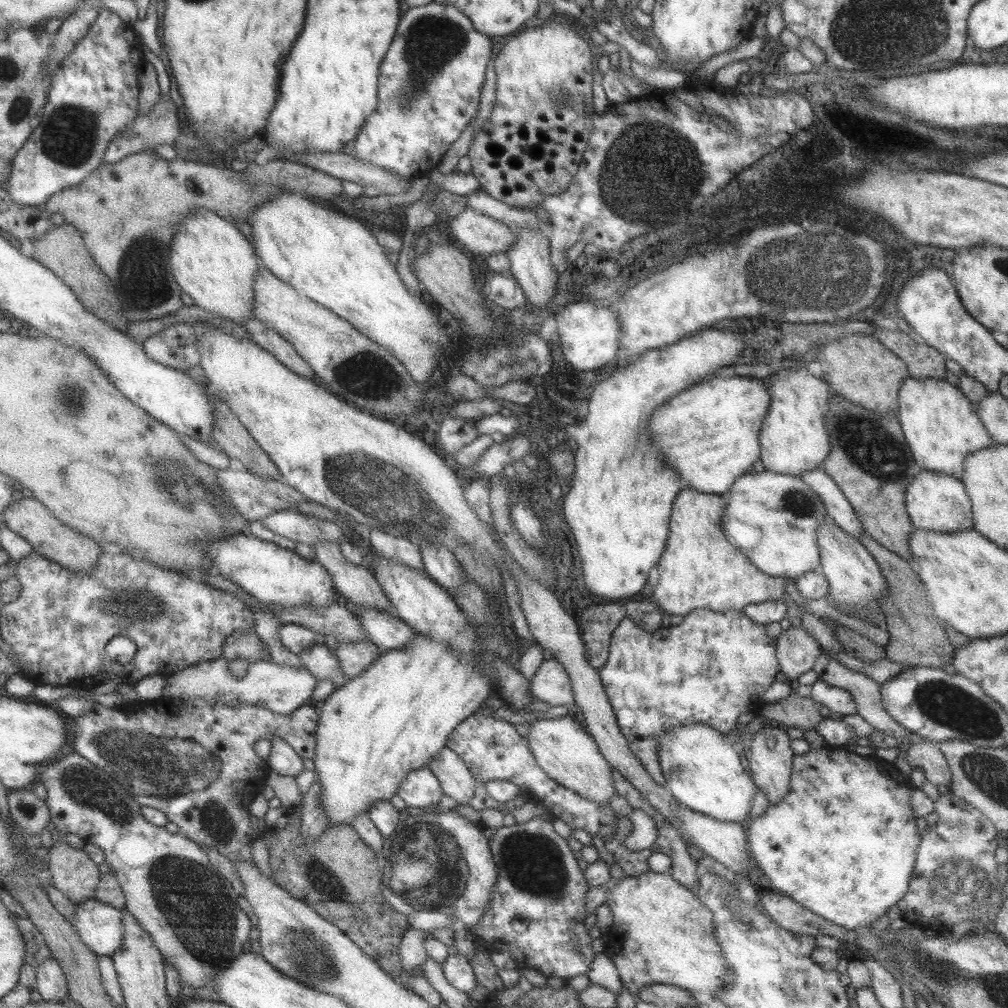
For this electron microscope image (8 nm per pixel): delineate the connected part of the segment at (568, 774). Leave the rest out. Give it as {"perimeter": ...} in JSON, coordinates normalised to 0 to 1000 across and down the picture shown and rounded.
{"perimeter":[[[568,712],[531,713],[528,718],[524,718],[521,736],[525,739],[533,760],[553,778],[567,784],[576,792],[602,799],[603,794],[611,789],[604,757],[596,750],[593,740],[578,720]]]}

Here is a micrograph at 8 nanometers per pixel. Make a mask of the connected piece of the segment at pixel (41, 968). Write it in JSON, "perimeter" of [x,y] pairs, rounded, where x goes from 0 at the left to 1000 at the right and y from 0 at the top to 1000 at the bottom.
{"perimeter":[[[49,949],[42,956],[34,959],[36,973],[33,982],[41,987],[41,992],[61,994],[67,988],[64,967],[58,954]]]}

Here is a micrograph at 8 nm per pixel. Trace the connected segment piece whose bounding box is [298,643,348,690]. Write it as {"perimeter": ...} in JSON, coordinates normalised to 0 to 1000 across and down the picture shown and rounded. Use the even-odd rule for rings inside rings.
{"perimeter":[[[313,638],[306,641],[296,652],[299,661],[314,676],[327,675],[330,685],[338,683],[345,676],[345,673],[336,667],[336,659],[322,639]]]}

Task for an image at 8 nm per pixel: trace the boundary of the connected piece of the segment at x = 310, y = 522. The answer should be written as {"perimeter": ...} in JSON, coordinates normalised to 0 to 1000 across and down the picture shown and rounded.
{"perimeter":[[[287,504],[270,507],[267,512],[259,514],[263,522],[273,530],[282,532],[297,540],[313,540],[315,536],[336,538],[340,528],[330,517],[319,516],[312,512],[302,511]]]}

